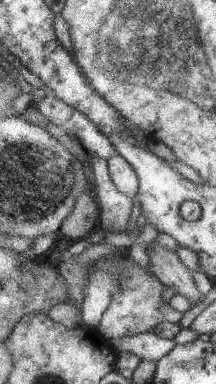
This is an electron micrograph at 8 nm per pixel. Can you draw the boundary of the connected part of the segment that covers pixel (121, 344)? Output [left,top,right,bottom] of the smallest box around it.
[109,331,177,362]

